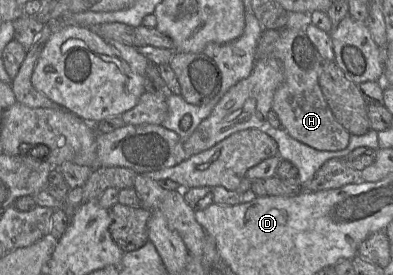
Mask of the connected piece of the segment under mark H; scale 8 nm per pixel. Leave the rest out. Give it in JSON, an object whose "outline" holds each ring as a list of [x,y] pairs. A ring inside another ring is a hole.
{"outline":[[[290,28],[281,30],[265,29],[256,48],[256,60],[264,57],[278,59],[283,67],[284,79],[274,94],[271,108],[278,115],[281,128],[297,141],[320,151],[340,151],[345,149],[351,134],[336,120],[324,98],[319,84],[319,74],[324,60],[305,30]]]}

